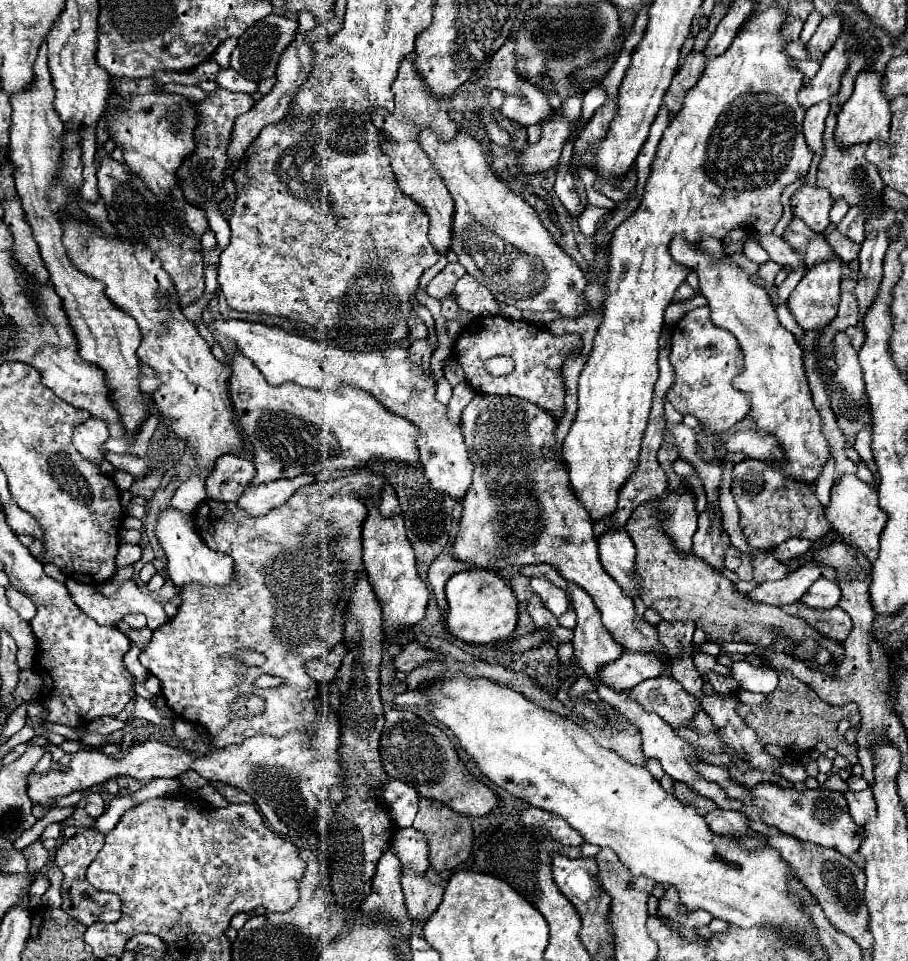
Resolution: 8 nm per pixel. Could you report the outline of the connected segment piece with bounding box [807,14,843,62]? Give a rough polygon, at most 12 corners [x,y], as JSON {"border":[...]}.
{"border":[[841,16],[821,20],[807,44],[811,60],[821,62],[841,34]]}

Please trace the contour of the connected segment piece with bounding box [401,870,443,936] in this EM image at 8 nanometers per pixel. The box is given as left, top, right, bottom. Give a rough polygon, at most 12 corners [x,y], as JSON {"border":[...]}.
{"border":[[403,870],[401,886],[413,932],[423,936],[427,920],[441,904],[443,888],[413,870]]}

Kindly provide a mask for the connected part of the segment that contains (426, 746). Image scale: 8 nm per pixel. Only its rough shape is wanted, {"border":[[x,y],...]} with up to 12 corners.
{"border":[[387,710],[381,760],[391,778],[481,818],[501,798],[457,758],[439,726]]}

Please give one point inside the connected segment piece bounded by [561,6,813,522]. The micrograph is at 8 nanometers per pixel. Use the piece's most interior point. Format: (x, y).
(723, 162)

